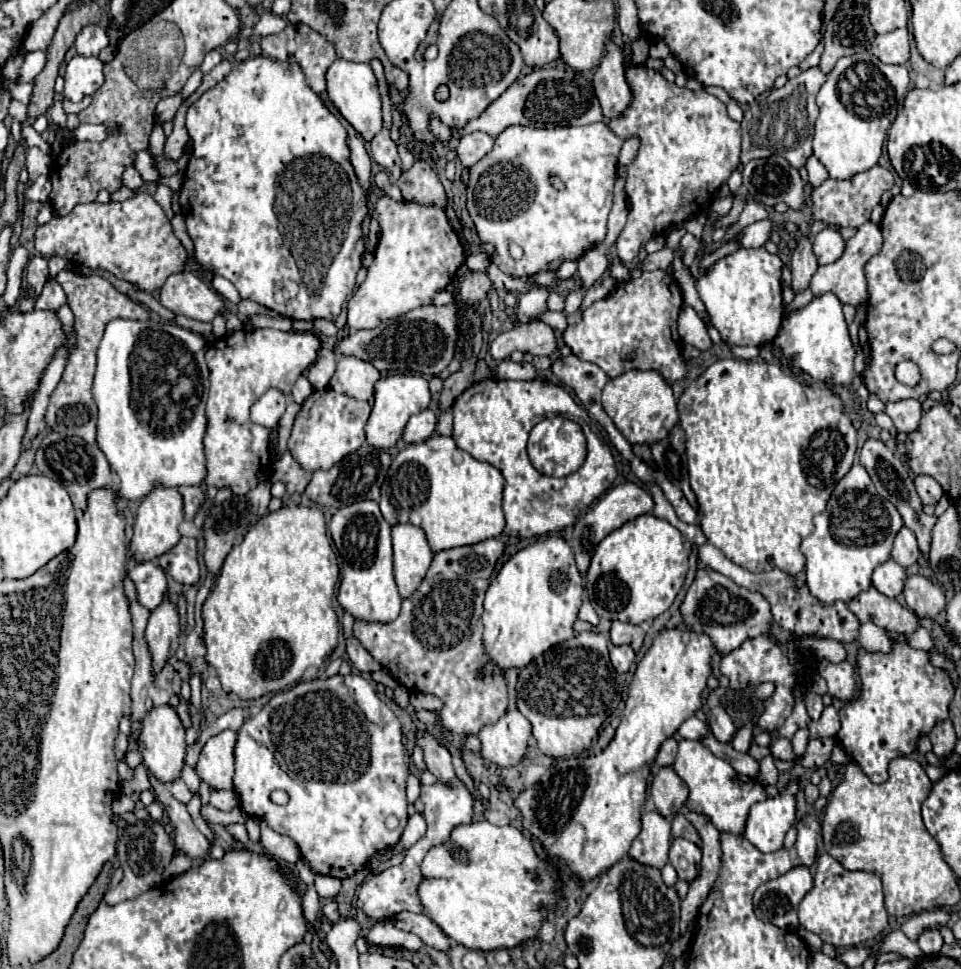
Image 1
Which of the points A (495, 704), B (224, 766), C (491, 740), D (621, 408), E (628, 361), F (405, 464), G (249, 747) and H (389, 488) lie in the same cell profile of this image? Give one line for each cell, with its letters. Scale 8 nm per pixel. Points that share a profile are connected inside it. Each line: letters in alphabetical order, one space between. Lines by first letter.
A
B
C
D
E
F H
G

